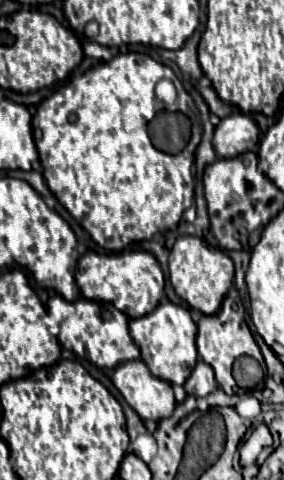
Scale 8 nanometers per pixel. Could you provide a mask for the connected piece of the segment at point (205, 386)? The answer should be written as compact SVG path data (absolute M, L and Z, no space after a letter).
M201 358L197 360L195 370L191 372L189 380L183 384L185 392L191 396L207 396L209 392L213 392L217 388L217 380L213 376L213 368L209 368L209 364L205 364Z

